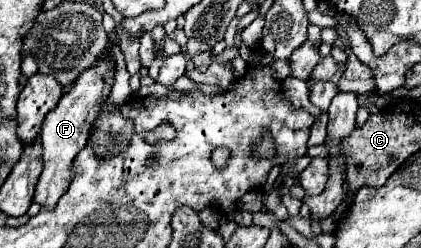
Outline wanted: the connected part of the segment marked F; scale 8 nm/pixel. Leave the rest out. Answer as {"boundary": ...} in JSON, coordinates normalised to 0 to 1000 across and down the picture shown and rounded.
{"boundary":[[[252,238],[233,246],[223,270],[204,278],[147,383],[147,399],[138,407],[138,423],[109,464],[100,520],[95,520],[95,560],[100,560],[100,649],[105,649],[105,690],[90,722],[86,746],[86,778],[81,802],[95,827],[109,835],[128,835],[133,810],[152,786],[152,770],[162,762],[162,738],[171,722],[171,649],[181,633],[181,617],[204,585],[223,480],[233,464],[233,440],[242,423],[242,407],[261,383],[261,359],[271,343],[271,310],[276,310],[276,262],[252,254]]]}

